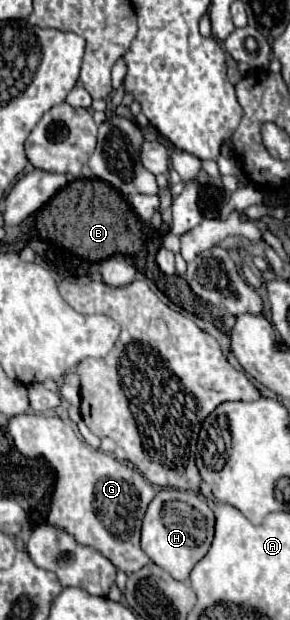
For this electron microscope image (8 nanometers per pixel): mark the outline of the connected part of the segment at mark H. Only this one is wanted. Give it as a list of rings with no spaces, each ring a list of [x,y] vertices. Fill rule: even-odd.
[[[163,488],[155,494],[143,516],[141,548],[157,566],[161,566],[173,578],[185,582],[193,566],[209,552],[209,546],[213,542],[213,530],[215,514],[203,500],[199,500],[189,490]]]

